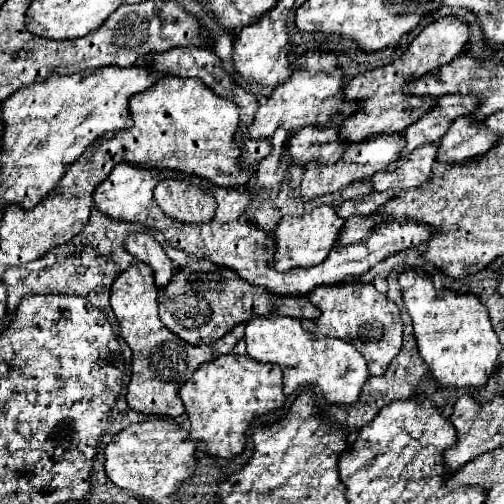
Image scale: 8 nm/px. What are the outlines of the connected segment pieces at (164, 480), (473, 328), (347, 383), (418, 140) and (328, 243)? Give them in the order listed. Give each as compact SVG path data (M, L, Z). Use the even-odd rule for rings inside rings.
M167 418L131 424L119 434L115 434L105 448L105 472L109 480L115 486L125 488L141 498L177 498L179 486L191 476L193 470L195 442L189 440L187 430Z
M405 268L405 272L399 274L399 286L413 320L419 354L439 386L479 392L487 384L501 352L501 342L491 328L487 308L473 294L457 296L457 292L445 288L435 290L433 282L429 278L421 278L413 268Z
M255 316L247 322L245 328L245 342L247 342L247 354L259 362L275 362L283 370L283 392L295 392L297 388L313 388L313 384L321 390L323 398L333 406L351 406L359 402L359 394L369 378L367 372L367 362L363 356L349 344L337 338L327 338L327 336L313 336L301 328L301 322L297 318L287 318L287 316Z
M441 96L435 100L433 108L425 112L417 122L407 126L401 136L405 138L405 148L401 150L401 158L409 156L423 144L437 142L443 132L447 132L451 120L459 116L467 116L473 108L475 100L471 96Z
M319 206L301 218L285 216L275 228L275 236L273 236L275 238L275 254L273 254L269 268L285 272L295 266L307 268L307 266L315 266L315 264L323 262L327 258L333 242L337 240L341 226L343 226L343 220L335 214L333 206Z

